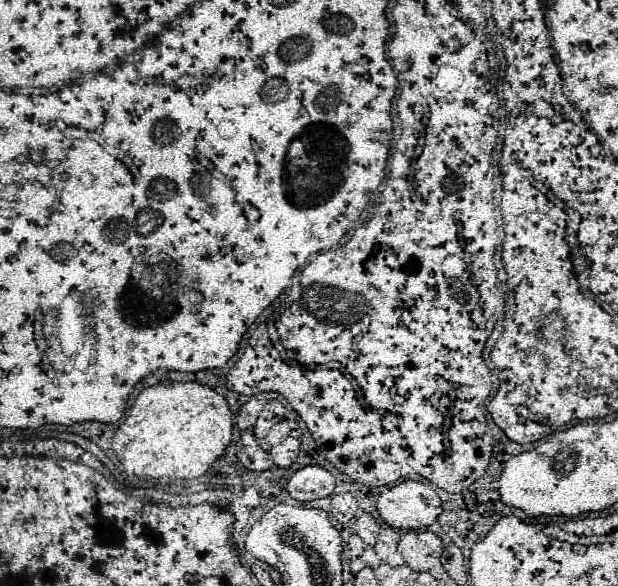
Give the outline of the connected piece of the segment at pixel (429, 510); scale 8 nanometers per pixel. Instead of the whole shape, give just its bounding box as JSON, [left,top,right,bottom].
[378,481,442,531]

